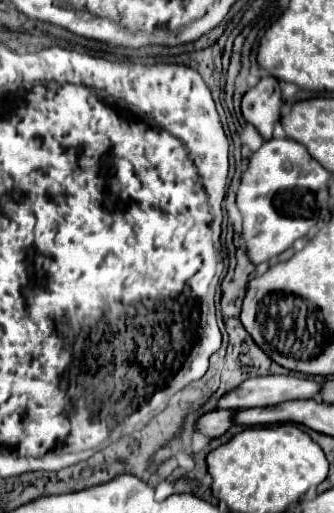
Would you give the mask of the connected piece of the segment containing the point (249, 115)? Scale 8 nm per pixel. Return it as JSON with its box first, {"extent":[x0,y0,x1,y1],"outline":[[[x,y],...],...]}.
{"extent":[241,76,283,140],"outline":[[[273,76],[263,78],[255,88],[247,90],[241,102],[241,112],[249,124],[253,124],[265,140],[271,140],[273,126],[279,122],[279,112],[283,106],[279,80]]]}

